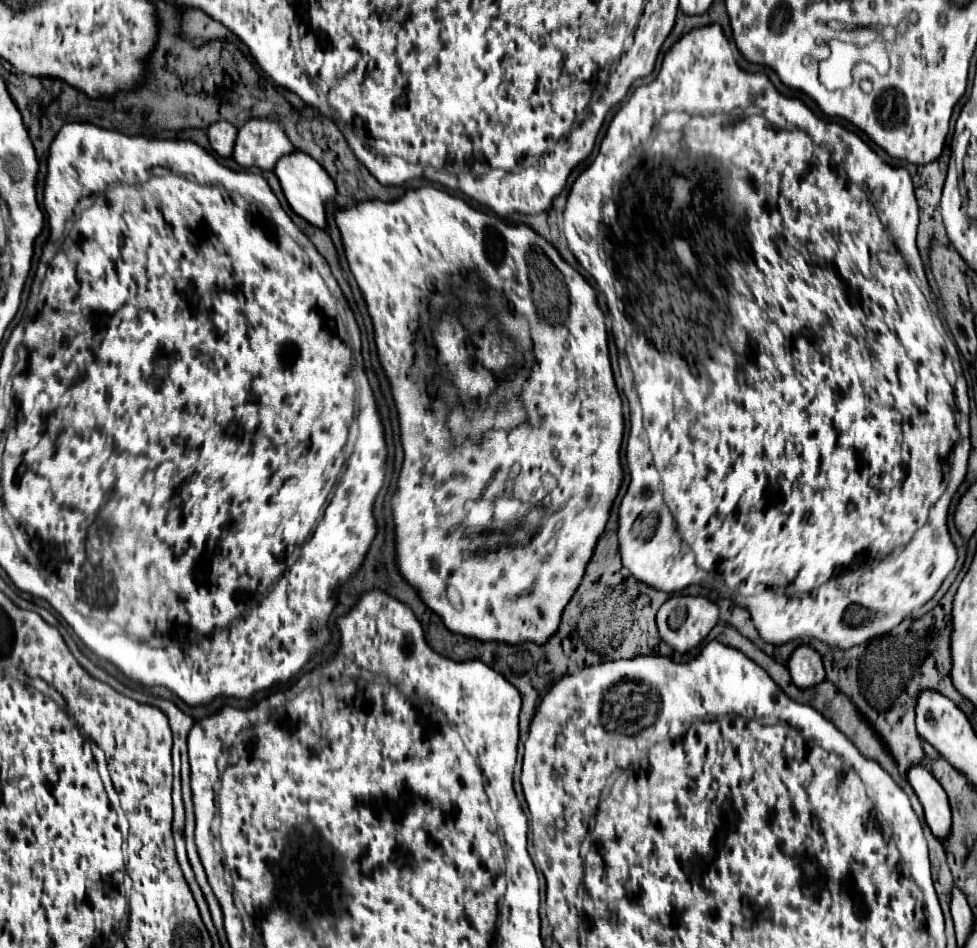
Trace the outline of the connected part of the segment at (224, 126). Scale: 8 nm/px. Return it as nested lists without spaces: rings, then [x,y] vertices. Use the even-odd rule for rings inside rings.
[[[227,121],[213,123],[213,125],[207,129],[207,137],[209,137],[211,149],[213,149],[219,157],[229,157],[229,155],[231,155],[233,145],[235,145],[235,135],[237,135],[237,129],[235,129],[231,123],[227,123]]]

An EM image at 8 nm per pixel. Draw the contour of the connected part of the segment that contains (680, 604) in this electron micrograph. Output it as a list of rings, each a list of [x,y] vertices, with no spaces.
[[[671,597],[657,613],[657,627],[665,643],[677,651],[699,645],[719,619],[719,607],[707,597]]]

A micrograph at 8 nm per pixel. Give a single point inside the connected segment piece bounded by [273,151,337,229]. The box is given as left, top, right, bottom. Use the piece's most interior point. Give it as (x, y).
(306, 186)

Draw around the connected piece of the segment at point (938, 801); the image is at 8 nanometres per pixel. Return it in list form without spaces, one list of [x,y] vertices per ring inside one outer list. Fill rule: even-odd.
[[[911,765],[907,771],[907,781],[925,809],[925,821],[931,827],[933,835],[937,839],[949,837],[951,807],[943,787],[937,783],[937,779],[933,779],[931,771],[925,765]]]

